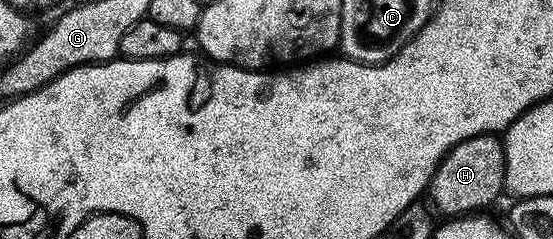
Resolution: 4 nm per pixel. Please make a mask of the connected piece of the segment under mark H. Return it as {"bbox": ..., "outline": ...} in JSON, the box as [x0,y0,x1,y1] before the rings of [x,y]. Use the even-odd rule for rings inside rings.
{"bbox":[426,134,506,216],"outline":[[[479,134],[462,140],[440,162],[426,191],[431,205],[444,216],[463,216],[487,211],[491,202],[505,193],[506,156],[503,141],[496,134]]]}

